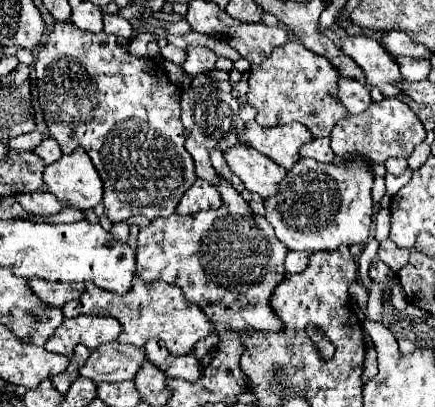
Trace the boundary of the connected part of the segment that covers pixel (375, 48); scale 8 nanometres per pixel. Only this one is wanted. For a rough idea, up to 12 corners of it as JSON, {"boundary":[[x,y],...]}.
{"boundary":[[350,36],[342,50],[368,88],[402,96],[400,66],[374,38]]}

